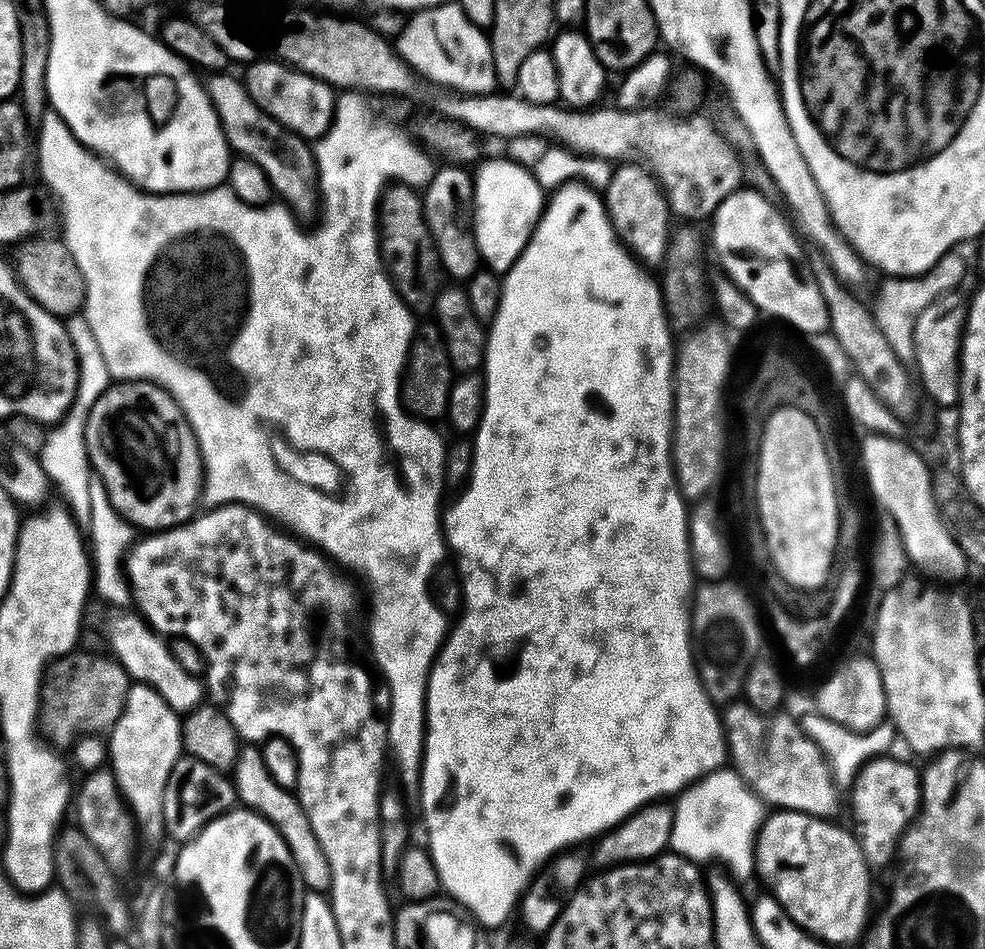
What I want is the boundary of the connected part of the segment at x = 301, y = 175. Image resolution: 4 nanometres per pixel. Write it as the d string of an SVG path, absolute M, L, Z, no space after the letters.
M228 72L215 73L206 82L208 96L216 108L216 115L220 118L229 147L261 168L270 181L271 189L282 196L281 201L301 225L311 225L320 204L317 168L311 145L305 137L264 113L254 103L245 85L229 74Z

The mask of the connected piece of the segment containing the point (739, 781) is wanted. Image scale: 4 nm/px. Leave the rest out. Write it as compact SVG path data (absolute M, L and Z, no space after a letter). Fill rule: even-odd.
M725 766L723 768L716 768L712 772L706 772L698 780L693 780L687 788L683 789L675 797L676 804L674 803L674 811L672 813L672 833L670 848L671 851L677 852L680 856L686 856L689 860L693 862L701 862L700 860L721 860L725 864L727 871L731 873L733 877L739 878L739 876L752 876L754 872L754 865L756 863L756 834L760 831L761 824L764 823L764 818L766 815L766 805L751 788L748 787L748 784L740 775L735 772L731 767Z

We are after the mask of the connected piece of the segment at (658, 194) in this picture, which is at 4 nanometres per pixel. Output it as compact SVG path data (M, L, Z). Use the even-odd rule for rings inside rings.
M621 163L613 171L607 188L603 189L602 199L612 219L612 227L624 247L645 265L663 265L674 217L668 209L668 198L660 187L660 181L652 172L640 163Z

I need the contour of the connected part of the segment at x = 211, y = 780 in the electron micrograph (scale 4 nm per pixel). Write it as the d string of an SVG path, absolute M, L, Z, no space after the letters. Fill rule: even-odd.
M184 754L174 766L164 795L164 830L167 839L187 842L212 820L233 811L237 803L236 785L225 773L206 766L198 758Z

